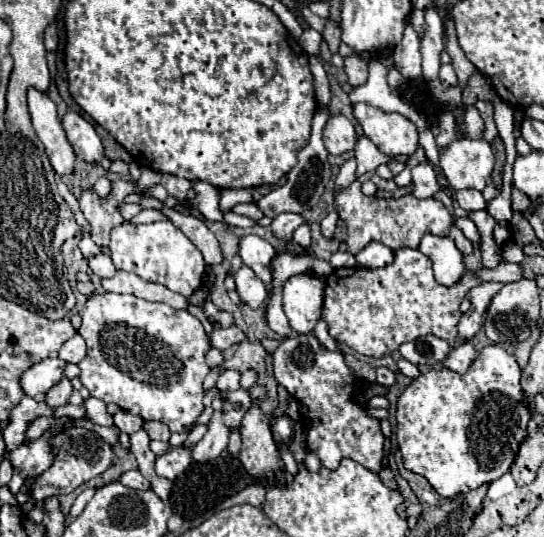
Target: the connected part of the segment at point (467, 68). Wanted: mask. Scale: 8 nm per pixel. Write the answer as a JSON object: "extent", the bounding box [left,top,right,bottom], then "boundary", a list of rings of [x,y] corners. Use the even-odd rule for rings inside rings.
{"extent":[446,19,476,89],"boundary":[[[446,19],[446,29],[448,29],[448,33],[446,33],[446,35],[448,35],[448,39],[446,39],[446,51],[448,51],[448,55],[452,57],[452,67],[454,67],[456,75],[458,75],[458,85],[464,89],[466,83],[468,83],[468,77],[474,73],[476,67],[466,59],[464,51],[460,49],[460,45],[458,45],[458,41],[456,41],[454,21]]]}

